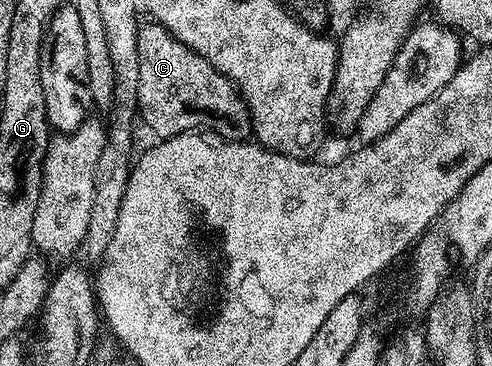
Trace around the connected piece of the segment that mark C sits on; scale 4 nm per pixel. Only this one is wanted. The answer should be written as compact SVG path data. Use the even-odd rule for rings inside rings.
M142 25L137 32L137 108L140 121L145 121L161 140L200 131L200 126L218 130L229 140L244 139L241 137L250 133L251 123L249 110L237 87L207 59L171 37L163 27L148 25Z

